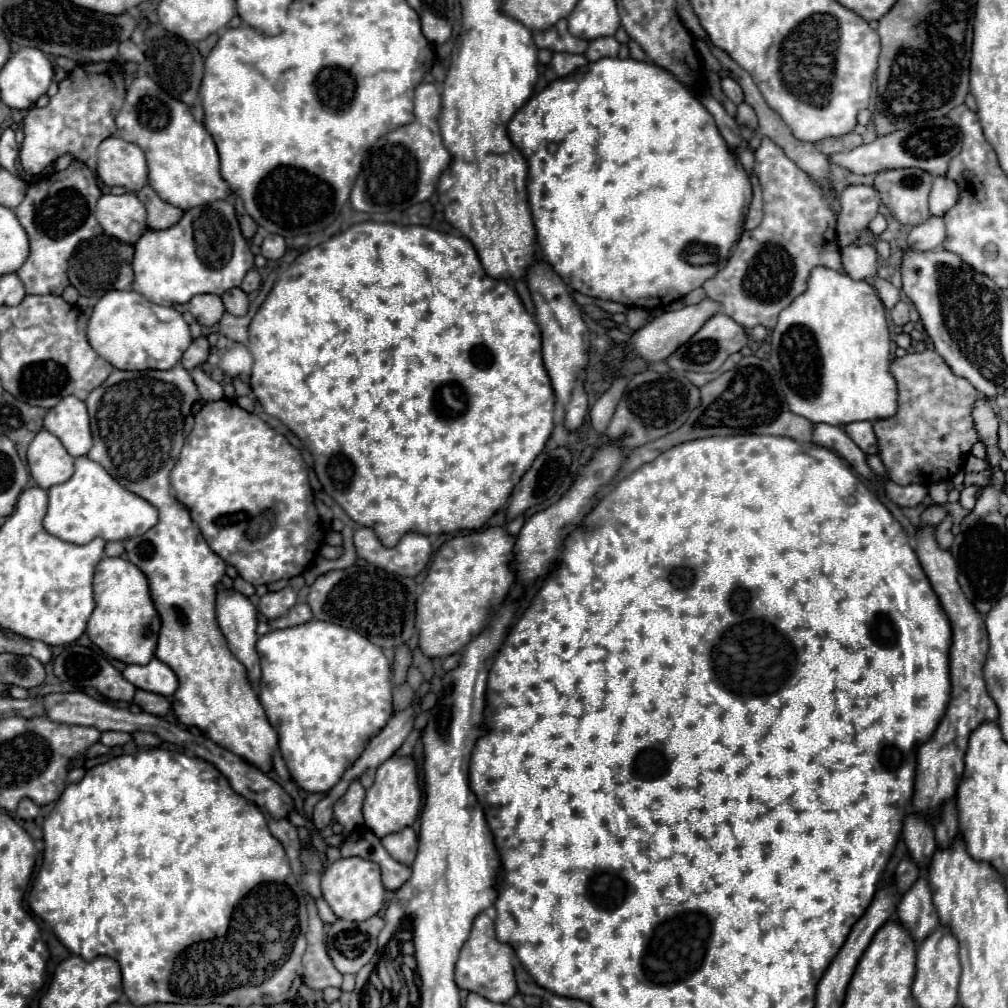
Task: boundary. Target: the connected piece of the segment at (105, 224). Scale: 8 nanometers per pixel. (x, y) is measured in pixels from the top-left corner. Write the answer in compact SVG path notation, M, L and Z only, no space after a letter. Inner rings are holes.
M134 193L102 195L98 199L96 219L108 235L124 243L136 243L140 235L148 229L146 209Z

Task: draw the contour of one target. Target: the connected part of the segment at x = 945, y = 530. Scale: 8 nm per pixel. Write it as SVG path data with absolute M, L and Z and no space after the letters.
M948 513L946 515L946 519L936 527L936 539L938 539L938 543L940 543L940 547L944 547L944 549L950 549L950 545L952 545L952 541L954 541L954 535L952 535L952 515Z

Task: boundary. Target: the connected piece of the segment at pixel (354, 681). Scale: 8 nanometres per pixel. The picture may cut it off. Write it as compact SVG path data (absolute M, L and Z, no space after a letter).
M312 619L308 623L296 625L296 627L288 627L288 629L280 629L280 631L270 631L268 635L262 635L256 643L256 651L260 655L260 665L262 665L262 677L260 677L260 703L272 723L272 727L278 731L280 735L280 753L286 761L286 767L290 771L290 775L294 777L294 781L308 793L326 793L330 791L344 775L344 771L348 767L352 767L352 763L362 755L364 747L368 745L368 741L380 733L388 719L392 717L392 669L390 663L386 659L386 655L382 653L380 647L376 647L374 643L368 643L368 639L364 639L360 633L356 631L348 631L340 625L334 623L324 623L318 619Z

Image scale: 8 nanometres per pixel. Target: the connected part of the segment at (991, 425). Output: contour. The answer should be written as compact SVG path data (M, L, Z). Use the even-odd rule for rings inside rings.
M978 399L974 405L974 423L976 431L980 435L980 441L988 447L988 461L990 465L998 465L998 419L994 411L990 409L990 403L986 399Z

